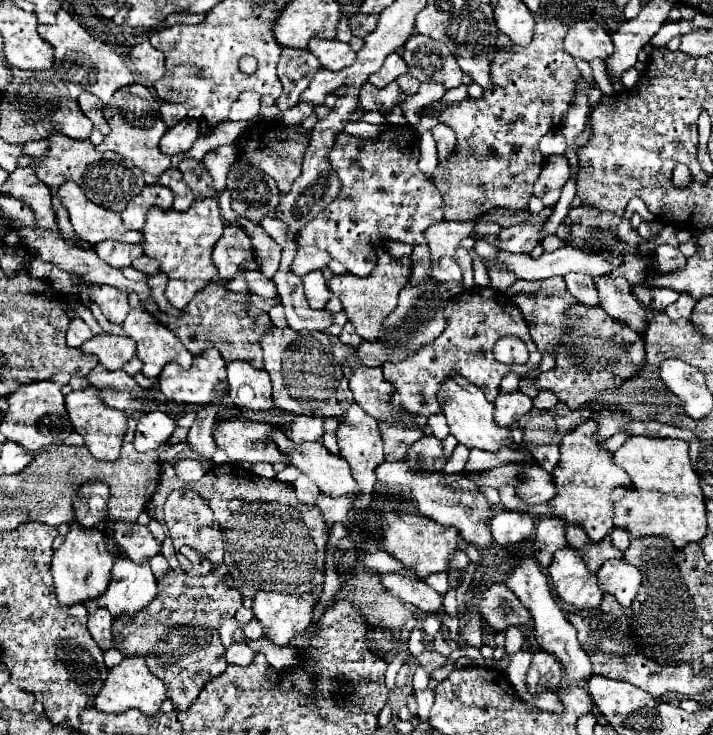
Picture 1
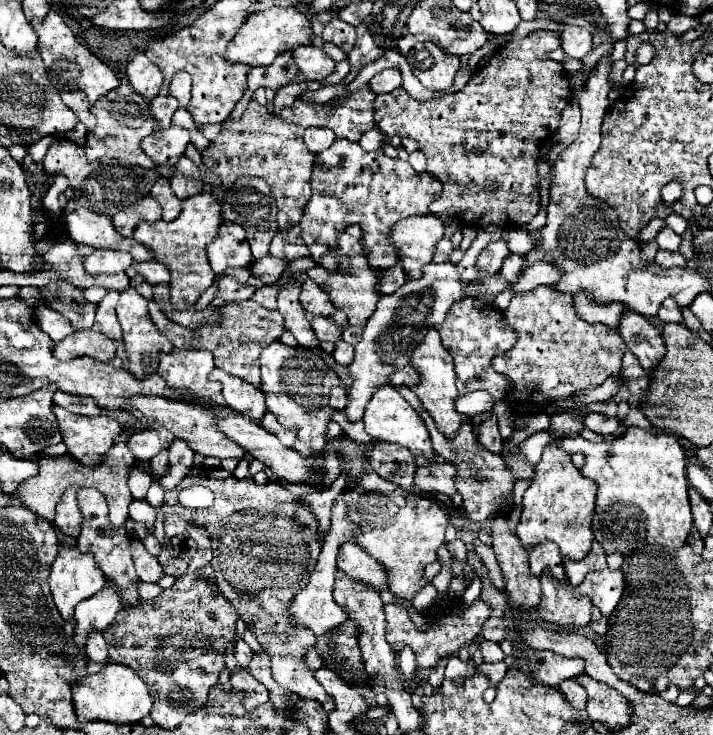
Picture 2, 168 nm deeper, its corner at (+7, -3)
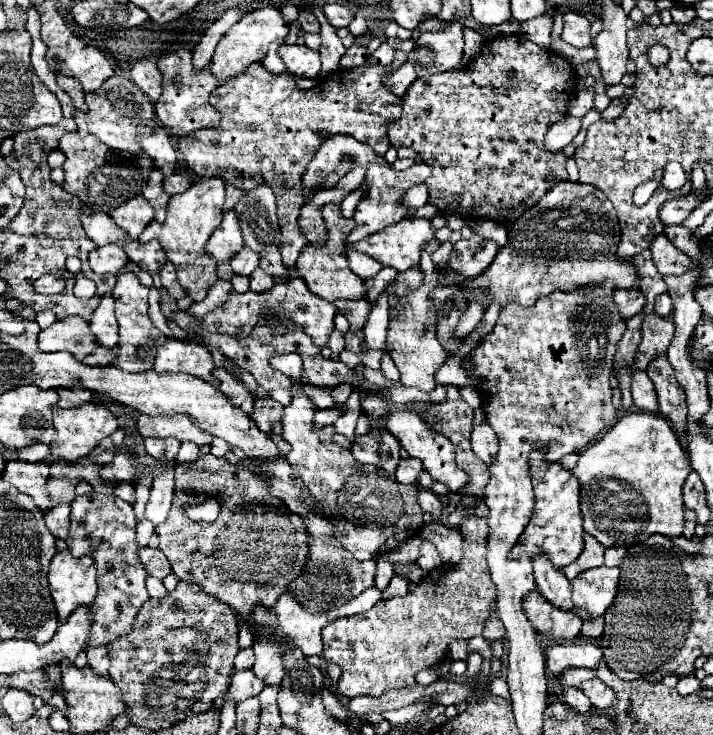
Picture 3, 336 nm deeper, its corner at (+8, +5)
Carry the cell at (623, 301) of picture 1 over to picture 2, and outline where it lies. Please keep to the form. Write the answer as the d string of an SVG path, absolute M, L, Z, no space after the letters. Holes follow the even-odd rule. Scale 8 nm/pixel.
M627 307L627 311L623 311L617 331L621 333L629 351L633 351L635 357L641 361L643 369L647 373L653 371L653 367L665 355L665 345L659 327L653 327L643 315Z

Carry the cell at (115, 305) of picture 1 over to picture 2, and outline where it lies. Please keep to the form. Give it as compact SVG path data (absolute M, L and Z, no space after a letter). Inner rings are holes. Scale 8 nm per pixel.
M109 291L103 301L97 305L97 315L95 315L95 325L93 329L107 335L109 339L121 339L121 327L115 315L115 305L119 299L119 291Z

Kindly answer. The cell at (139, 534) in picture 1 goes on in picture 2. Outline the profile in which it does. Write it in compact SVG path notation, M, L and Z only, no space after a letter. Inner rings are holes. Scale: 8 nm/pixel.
M139 539L131 541L131 557L135 561L137 577L141 581L155 583L155 581L159 581L159 577L163 577L163 571L161 571L161 565L159 565L157 557L153 557Z

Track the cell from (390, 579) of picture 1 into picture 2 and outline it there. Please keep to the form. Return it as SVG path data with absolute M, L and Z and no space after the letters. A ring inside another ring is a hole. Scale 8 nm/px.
M345 543L341 547L337 567L347 577L351 577L353 581L371 585L379 593L389 589L389 573L387 573L387 569L355 543Z

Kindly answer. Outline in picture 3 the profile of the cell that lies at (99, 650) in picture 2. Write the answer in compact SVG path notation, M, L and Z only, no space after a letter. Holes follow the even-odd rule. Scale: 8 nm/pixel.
M88 647L86 655L88 655L88 665L92 667L92 671L100 677L108 677L108 667L110 667L108 649L106 647Z

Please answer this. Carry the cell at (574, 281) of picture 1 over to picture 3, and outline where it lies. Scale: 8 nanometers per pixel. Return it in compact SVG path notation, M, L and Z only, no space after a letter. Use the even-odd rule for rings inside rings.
M618 289L614 293L614 303L618 305L618 311L624 319L630 319L638 315L644 307L644 295L640 289Z

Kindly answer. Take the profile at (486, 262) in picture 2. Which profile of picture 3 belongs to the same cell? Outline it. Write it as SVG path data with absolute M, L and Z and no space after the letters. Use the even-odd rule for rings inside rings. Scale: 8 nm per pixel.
M472 235L468 241L460 239L454 243L454 251L448 259L448 267L468 279L482 275L486 267L494 261L494 255L498 253L498 245L494 241L480 239L478 235Z

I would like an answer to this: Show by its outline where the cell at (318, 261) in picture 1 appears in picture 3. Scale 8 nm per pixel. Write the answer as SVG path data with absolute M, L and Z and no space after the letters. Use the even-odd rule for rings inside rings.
M242 247L242 251L238 251L234 255L230 265L232 265L232 271L236 275L246 275L248 277L258 267L258 255L254 251L250 251L248 247Z

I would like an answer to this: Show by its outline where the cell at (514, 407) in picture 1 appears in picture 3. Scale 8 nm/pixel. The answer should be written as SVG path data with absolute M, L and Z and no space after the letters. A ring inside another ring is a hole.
M488 423L474 427L470 443L472 443L472 451L478 455L478 459L482 459L482 463L490 465L494 461L498 453L498 439Z

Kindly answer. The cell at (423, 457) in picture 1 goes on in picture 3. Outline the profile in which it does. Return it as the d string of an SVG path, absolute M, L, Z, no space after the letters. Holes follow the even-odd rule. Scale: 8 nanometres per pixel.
M374 429L362 437L356 437L352 445L352 455L360 463L376 465L388 473L394 473L396 465L400 463L398 447L400 443L394 435L384 429Z

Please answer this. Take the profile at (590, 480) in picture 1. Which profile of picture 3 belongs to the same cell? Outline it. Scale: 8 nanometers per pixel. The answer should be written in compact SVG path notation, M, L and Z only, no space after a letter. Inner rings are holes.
M542 451L530 453L530 477L534 485L534 511L530 523L520 535L518 543L510 551L510 559L534 559L538 555L548 555L556 569L570 565L584 547L582 515L580 515L580 487L578 479L572 477L560 463L548 463L542 459Z

